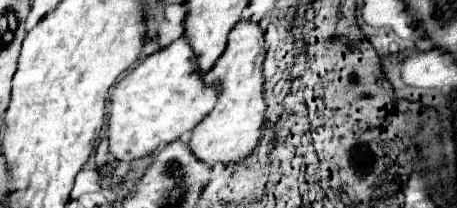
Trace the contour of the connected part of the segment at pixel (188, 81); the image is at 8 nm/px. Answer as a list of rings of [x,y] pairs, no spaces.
[[[186,36],[174,40],[170,46],[150,54],[146,60],[142,60],[128,76],[124,76],[112,90],[110,90],[110,154],[116,160],[134,160],[142,158],[150,152],[154,152],[160,144],[168,144],[172,140],[178,140],[182,132],[192,130],[216,104],[218,100],[218,90],[212,86],[206,86],[202,74],[198,72],[196,66],[196,56],[194,50],[188,42]]]

